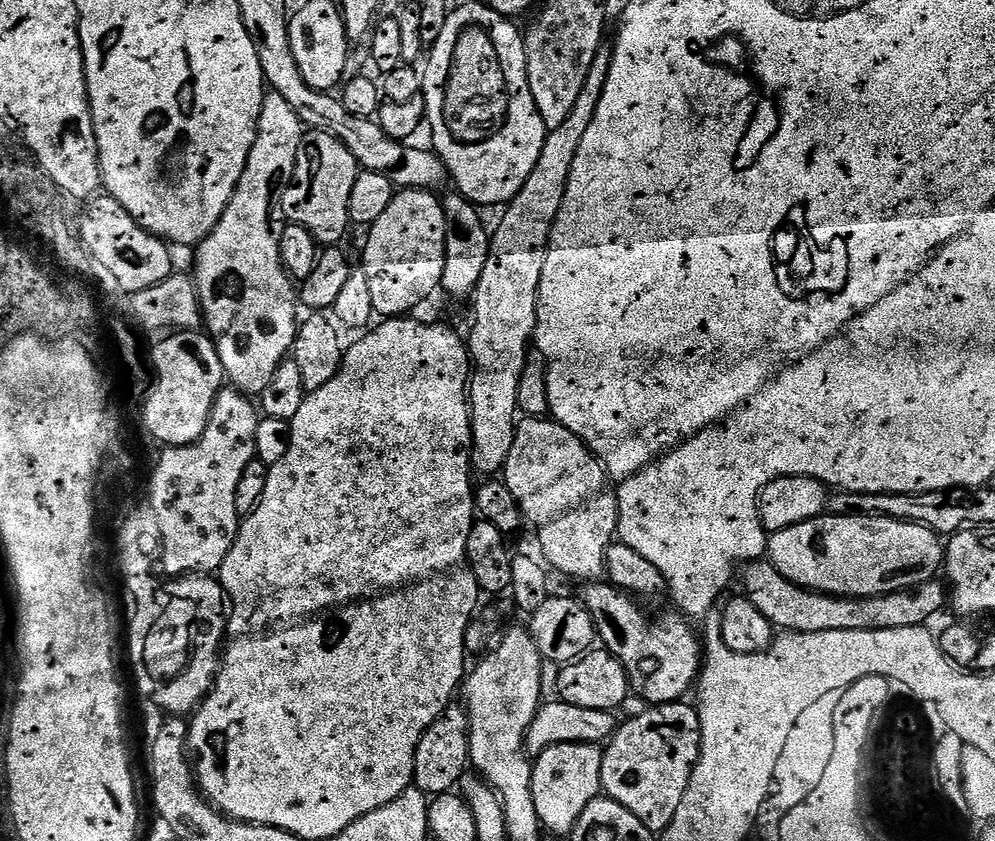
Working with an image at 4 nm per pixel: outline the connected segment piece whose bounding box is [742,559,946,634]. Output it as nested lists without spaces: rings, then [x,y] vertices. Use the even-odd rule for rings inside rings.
[[[767,559],[753,560],[750,564],[743,565],[742,576],[744,572],[744,588],[742,588],[743,595],[748,597],[748,601],[754,606],[758,606],[758,611],[765,616],[772,624],[773,629],[783,630],[784,632],[805,632],[806,634],[818,634],[819,632],[825,632],[826,630],[866,630],[867,632],[873,632],[874,630],[906,630],[907,628],[918,628],[927,625],[928,619],[939,610],[940,607],[945,607],[946,604],[946,588],[943,583],[939,584],[939,579],[933,578],[927,580],[925,584],[919,584],[913,588],[903,588],[901,592],[891,592],[885,596],[829,596],[826,592],[812,592],[809,588],[803,588],[798,586],[794,582],[790,582],[775,568],[771,562]]]

